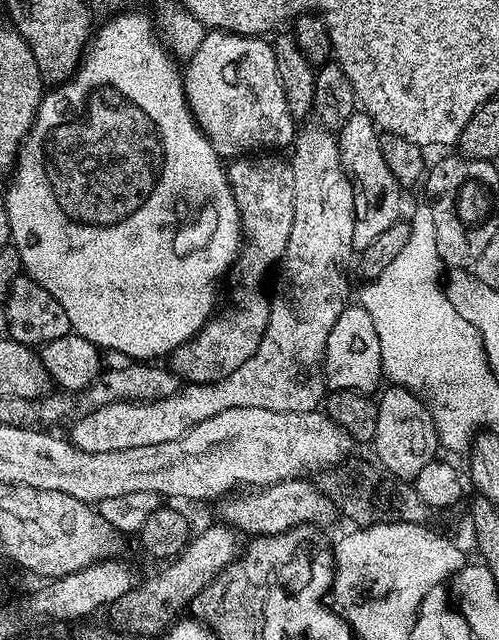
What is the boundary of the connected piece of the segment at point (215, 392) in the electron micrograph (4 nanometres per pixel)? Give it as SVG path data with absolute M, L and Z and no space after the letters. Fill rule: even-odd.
M324 127L303 129L296 135L289 156L291 171L294 176L293 188L293 225L289 232L289 240L286 242L285 252L282 254L278 264L279 270L279 294L272 299L269 324L266 326L265 334L262 336L257 350L249 360L245 360L245 364L241 364L241 368L233 371L228 378L222 378L219 382L210 384L189 384L180 389L177 394L170 394L168 398L162 398L156 402L114 402L113 404L105 404L101 408L84 413L82 416L74 419L71 434L69 433L69 441L72 446L78 450L84 450L90 454L97 452L125 452L129 448L149 448L149 444L165 444L165 440L177 440L177 436L185 436L185 432L189 432L189 428L193 428L197 424L201 424L201 420L209 420L213 416L217 416L221 412L225 412L229 408L266 408L273 412L307 412L313 411L320 407L324 401L326 393L326 383L323 380L323 360L325 352L325 344L328 343L328 337L334 333L337 320L340 319L341 312L347 309L349 305L349 282L347 276L347 266L353 255L353 224L355 223L355 193L352 190L352 184L348 179L347 173L342 168L340 160L340 152L338 139Z

